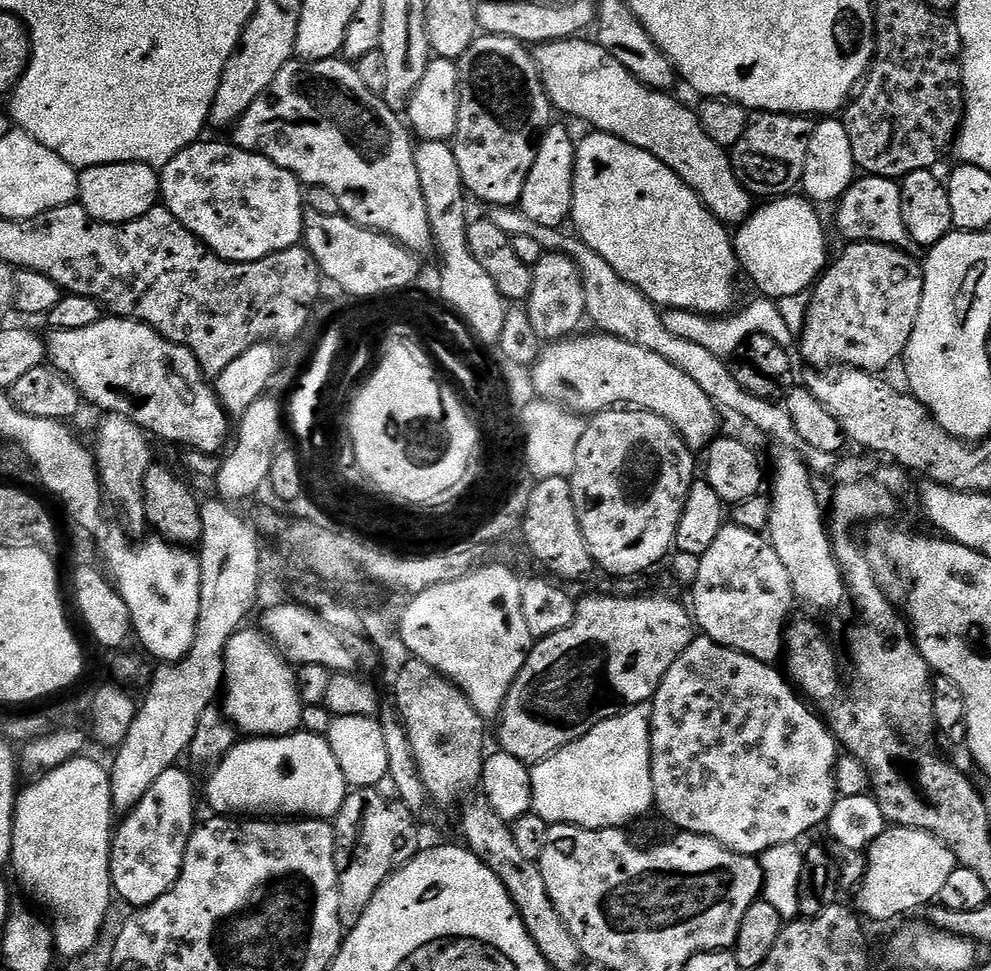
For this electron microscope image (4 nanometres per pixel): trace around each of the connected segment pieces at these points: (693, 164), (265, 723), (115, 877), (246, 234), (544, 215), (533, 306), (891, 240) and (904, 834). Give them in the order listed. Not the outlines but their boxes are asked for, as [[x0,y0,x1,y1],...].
[[535,38,754,224],[224,628,302,737],[112,766,196,909],[159,142,306,264],[519,122,576,228],[526,252,586,342],[834,175,913,250],[855,826,958,920]]

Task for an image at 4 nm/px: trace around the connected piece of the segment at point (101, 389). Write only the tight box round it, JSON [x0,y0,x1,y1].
[46,314,230,454]

